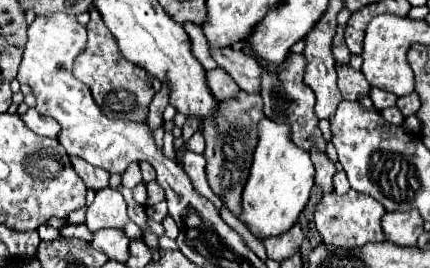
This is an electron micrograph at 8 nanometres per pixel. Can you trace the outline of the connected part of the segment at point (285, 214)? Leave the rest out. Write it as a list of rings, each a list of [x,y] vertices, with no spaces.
[[[268,117],[258,123],[258,145],[254,151],[254,163],[250,167],[250,177],[242,193],[244,211],[240,221],[246,223],[246,227],[260,239],[288,231],[306,207],[310,189],[314,185],[316,171],[310,153],[296,147],[290,135],[292,127],[286,123],[276,123]]]

